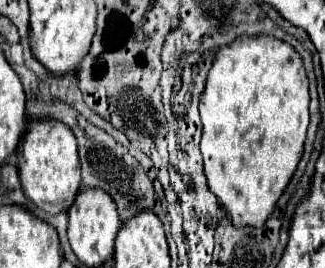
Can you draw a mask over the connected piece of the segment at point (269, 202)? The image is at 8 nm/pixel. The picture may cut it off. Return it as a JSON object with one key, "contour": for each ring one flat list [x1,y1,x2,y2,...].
{"contour":[[257,35,257,37,239,37,237,41,233,41,231,45,223,47,217,57,215,63,207,75,207,85,205,91,201,95,201,121,203,121,203,137,201,137,201,153,203,153,203,161,205,161,205,175,207,175,207,185,209,189,215,193,215,197,219,199,221,207,225,209,225,213,229,215,231,223,235,227,261,227,267,217,273,213,275,203,279,201,281,193,285,191,285,187,289,185,301,157,303,157,303,145,305,145,305,137,307,137,307,125,309,125,309,81,307,81,307,73,303,67,303,61,299,57,299,53,285,41,279,41,275,37,269,35]]}

